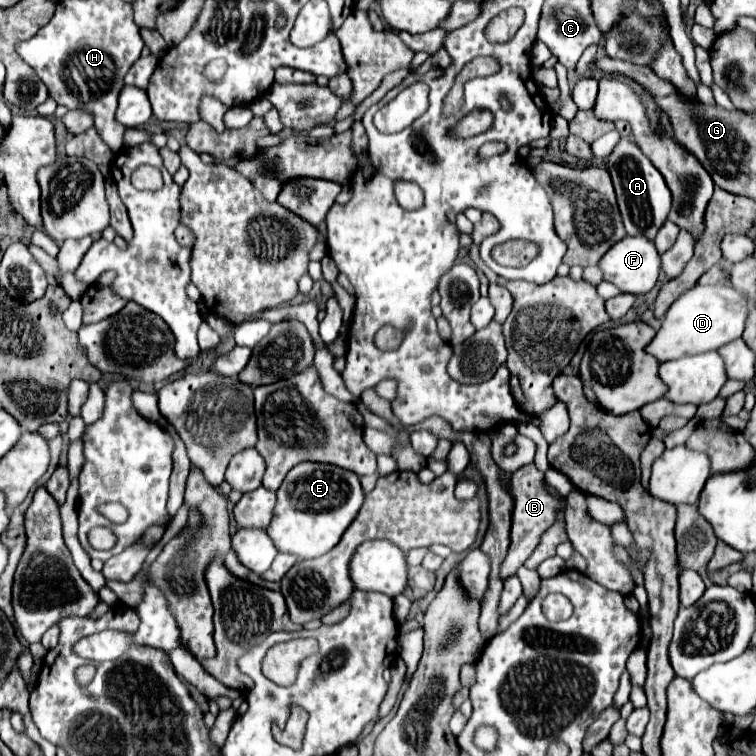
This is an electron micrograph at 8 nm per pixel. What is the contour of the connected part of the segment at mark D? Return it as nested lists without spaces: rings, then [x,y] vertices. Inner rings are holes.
[[[730,283],[718,285],[694,285],[680,295],[668,309],[662,327],[654,341],[648,345],[648,353],[658,361],[672,361],[686,355],[698,355],[720,349],[722,345],[742,337],[744,323],[748,317],[748,295],[738,291]]]

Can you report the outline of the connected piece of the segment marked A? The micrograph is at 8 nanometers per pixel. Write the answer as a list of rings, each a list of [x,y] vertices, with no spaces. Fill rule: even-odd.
[[[622,137],[620,143],[612,149],[612,153],[606,159],[606,169],[612,177],[616,197],[618,197],[618,207],[628,235],[642,233],[654,239],[658,229],[666,221],[666,215],[670,211],[670,201],[672,201],[664,177],[660,177],[660,171],[650,163],[650,159],[630,137]]]

